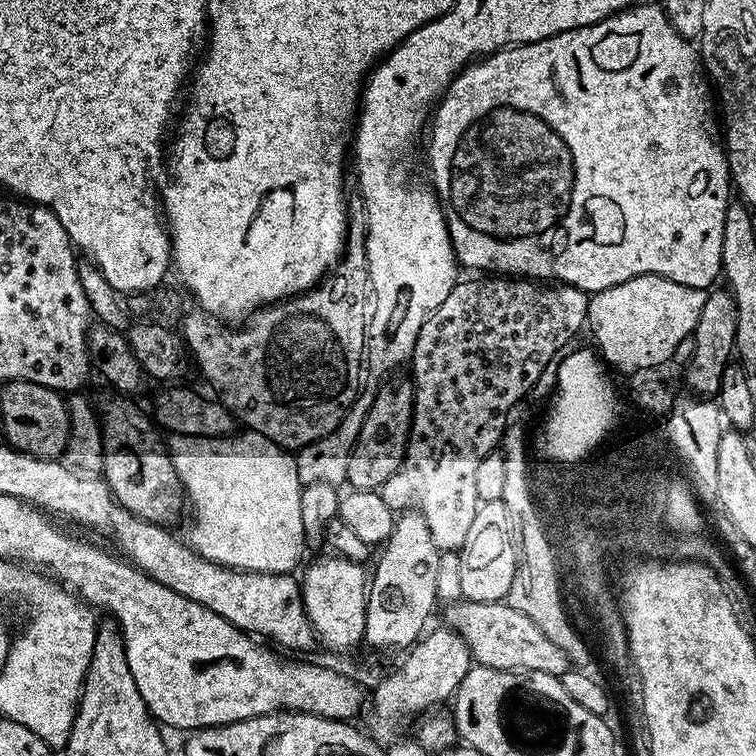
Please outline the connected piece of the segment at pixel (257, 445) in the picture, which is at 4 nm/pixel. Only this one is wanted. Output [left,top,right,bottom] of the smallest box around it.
[171,430,306,574]

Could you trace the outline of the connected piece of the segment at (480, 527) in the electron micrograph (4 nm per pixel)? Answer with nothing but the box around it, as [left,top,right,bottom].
[458,500,516,602]

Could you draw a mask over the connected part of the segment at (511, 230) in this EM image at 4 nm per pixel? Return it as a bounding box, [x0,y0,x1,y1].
[428,3,734,294]

